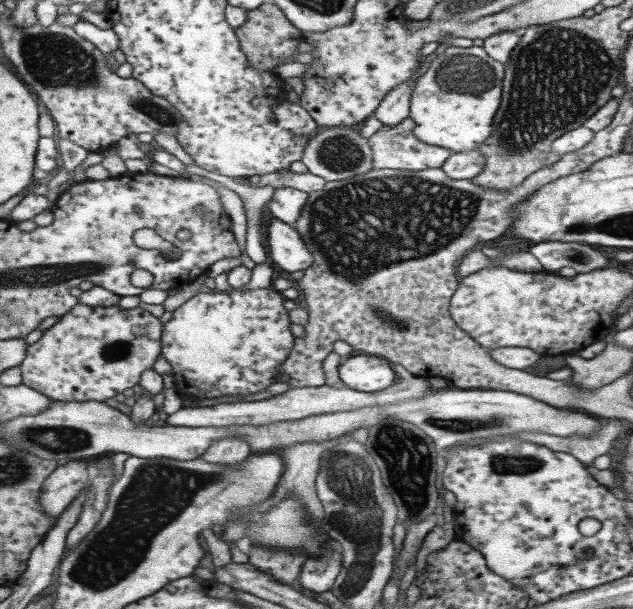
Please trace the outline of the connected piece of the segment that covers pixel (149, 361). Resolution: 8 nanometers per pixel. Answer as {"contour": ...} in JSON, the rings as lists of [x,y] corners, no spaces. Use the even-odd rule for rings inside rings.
{"contour":[[[80,303],[70,308],[68,313],[59,316],[58,322],[56,322],[49,329],[44,330],[42,336],[35,343],[27,346],[26,357],[21,364],[19,364],[20,371],[22,371],[22,384],[28,385],[30,389],[36,389],[48,397],[56,401],[101,401],[104,402],[106,399],[112,399],[118,393],[123,393],[125,389],[130,389],[134,385],[140,383],[142,372],[152,368],[154,369],[154,363],[159,355],[161,355],[162,349],[162,332],[163,326],[160,318],[155,317],[148,311],[138,307],[134,309],[120,309],[118,305],[110,307],[90,307],[90,305],[82,305]]]}

